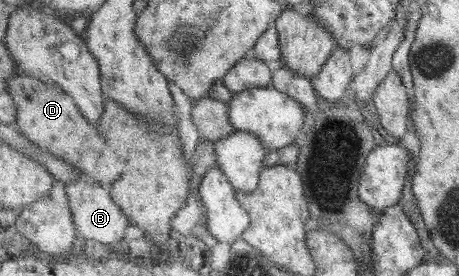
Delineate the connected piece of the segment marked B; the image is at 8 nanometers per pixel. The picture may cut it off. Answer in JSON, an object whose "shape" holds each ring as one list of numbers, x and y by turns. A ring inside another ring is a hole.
{"shape":[[81,181,79,191,75,191,75,183,67,187,69,193,70,208,75,215,75,226,79,231,79,235,85,235,85,242,97,241,105,245,105,247,112,247,113,245,121,245,119,239,125,237,125,229,129,227,131,221,128,215,121,211,121,207,115,203,111,197,111,191,97,185,97,183,89,183,89,181]]}

